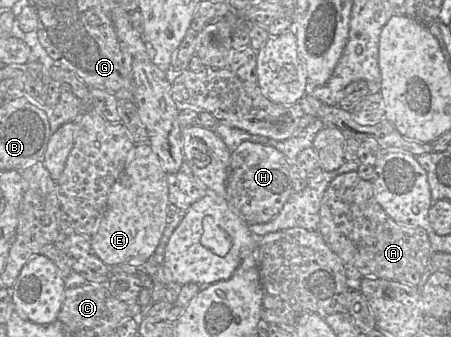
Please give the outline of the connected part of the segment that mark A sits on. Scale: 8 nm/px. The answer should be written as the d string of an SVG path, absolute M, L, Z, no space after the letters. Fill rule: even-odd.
M357 171L340 174L328 185L321 200L318 232L345 266L355 267L363 277L395 280L417 286L433 254L426 229L393 220L377 202L372 182L363 180Z

